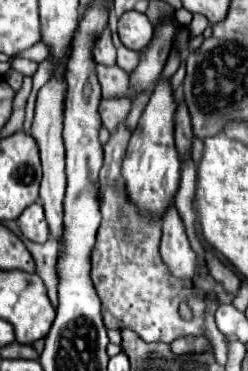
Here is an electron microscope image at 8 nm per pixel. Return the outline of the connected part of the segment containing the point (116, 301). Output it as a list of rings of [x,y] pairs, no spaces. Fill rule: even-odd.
[[[125,120],[111,132],[109,142],[105,144],[105,162],[99,172],[99,204],[101,204],[101,226],[97,232],[97,242],[91,252],[91,280],[103,304],[103,322],[107,328],[121,330],[129,326],[135,330],[145,342],[171,342],[175,336],[187,336],[195,332],[203,332],[203,300],[193,298],[191,288],[171,272],[163,264],[159,256],[159,224],[139,224],[139,216],[135,216],[135,208],[127,204],[125,184],[121,178],[121,160],[125,156],[125,148],[129,144],[131,130]],[[179,300],[187,300],[193,318],[183,320],[179,316]]]

